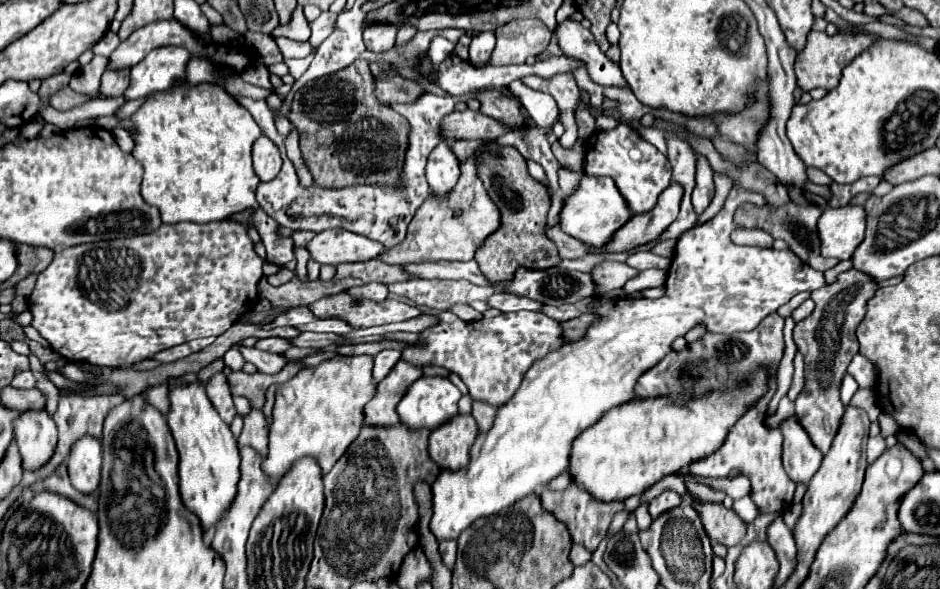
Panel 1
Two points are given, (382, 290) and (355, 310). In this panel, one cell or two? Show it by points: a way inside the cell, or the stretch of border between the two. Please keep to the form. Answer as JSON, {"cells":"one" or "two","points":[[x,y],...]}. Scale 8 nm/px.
{"cells":"two","points":[[346,292],[348,293],[348,295],[351,295],[354,299],[357,299],[358,301],[370,300],[380,302],[385,301],[387,298],[389,298]]}

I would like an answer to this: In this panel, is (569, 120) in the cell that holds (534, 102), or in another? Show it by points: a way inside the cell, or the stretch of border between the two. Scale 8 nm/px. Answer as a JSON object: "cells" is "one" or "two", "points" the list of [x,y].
{"cells":"two","points":[[522,80],[526,87],[533,89],[535,92],[552,95],[558,104],[559,116]]}

